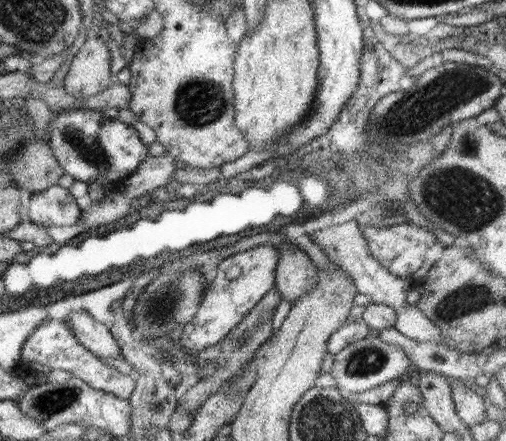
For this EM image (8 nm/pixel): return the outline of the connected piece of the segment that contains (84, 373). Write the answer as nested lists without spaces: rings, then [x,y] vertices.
[[[48,318],[46,322],[40,322],[32,334],[24,340],[22,352],[20,352],[20,367],[28,365],[28,363],[38,363],[50,367],[51,370],[60,368],[74,375],[74,378],[84,380],[90,387],[104,392],[112,393],[114,396],[129,400],[136,389],[135,376],[129,376],[119,372],[117,368],[110,367],[104,363],[99,356],[96,356],[91,350],[88,350],[76,335],[74,331],[68,327],[65,319]]]

